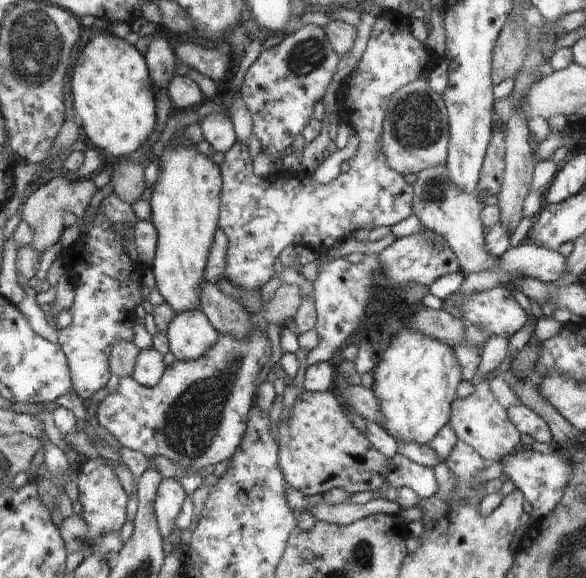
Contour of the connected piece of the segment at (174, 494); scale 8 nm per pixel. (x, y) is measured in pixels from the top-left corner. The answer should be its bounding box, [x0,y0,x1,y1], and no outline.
[154,478,185,541]

